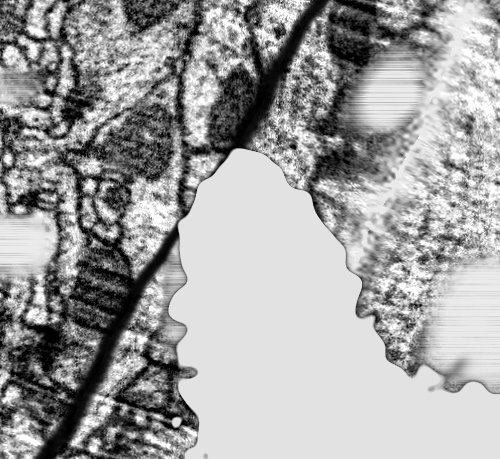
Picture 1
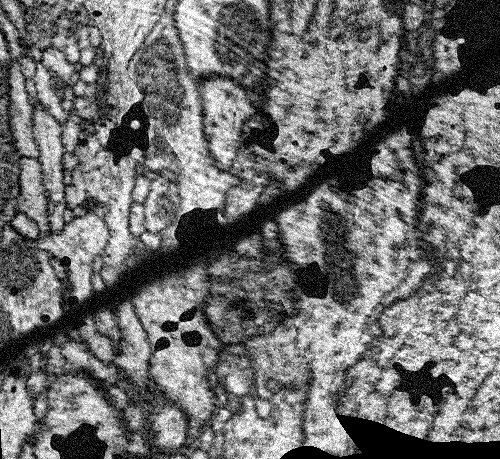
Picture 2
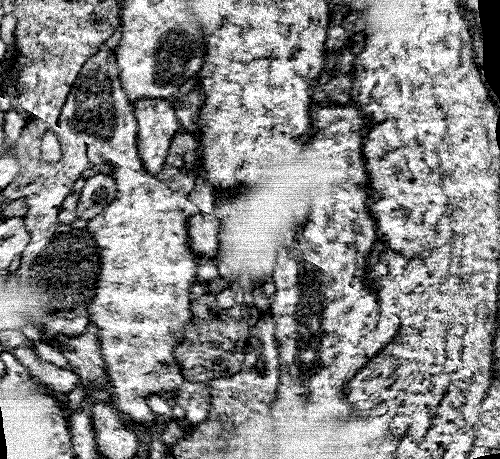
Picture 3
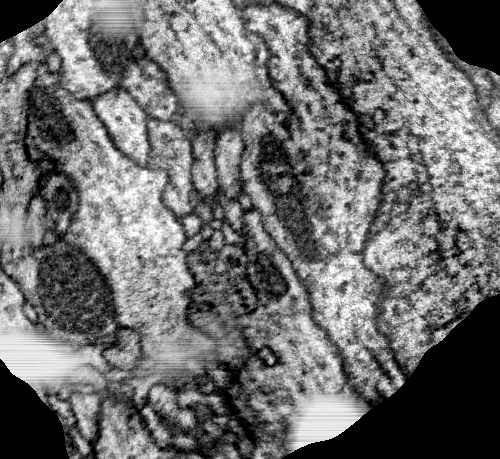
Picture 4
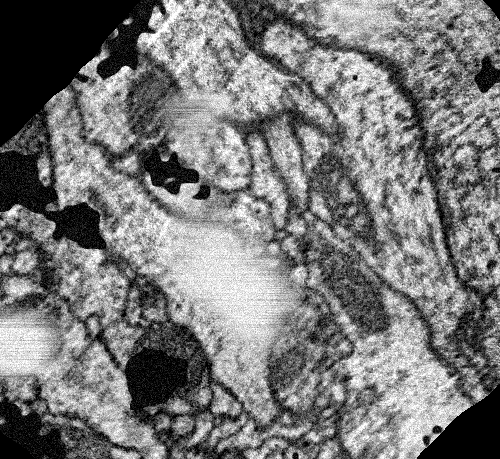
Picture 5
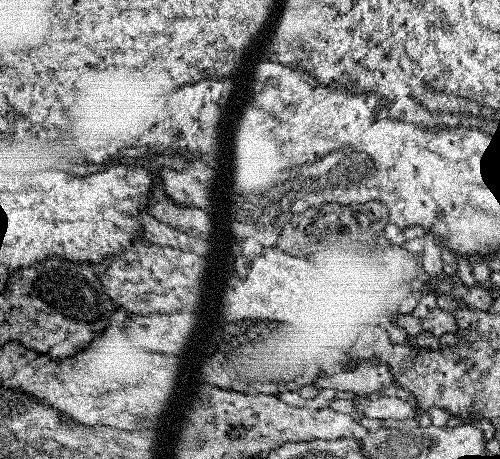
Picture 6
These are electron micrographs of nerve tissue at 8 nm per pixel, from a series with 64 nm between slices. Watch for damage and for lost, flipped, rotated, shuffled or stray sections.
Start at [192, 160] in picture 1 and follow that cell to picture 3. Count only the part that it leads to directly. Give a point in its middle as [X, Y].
[157, 123]

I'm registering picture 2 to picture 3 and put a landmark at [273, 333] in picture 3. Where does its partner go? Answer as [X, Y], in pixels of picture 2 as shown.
[288, 243]

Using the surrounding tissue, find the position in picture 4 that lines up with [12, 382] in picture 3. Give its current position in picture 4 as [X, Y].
[89, 417]

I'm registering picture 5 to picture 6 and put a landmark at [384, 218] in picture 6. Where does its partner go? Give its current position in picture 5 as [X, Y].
[335, 359]

